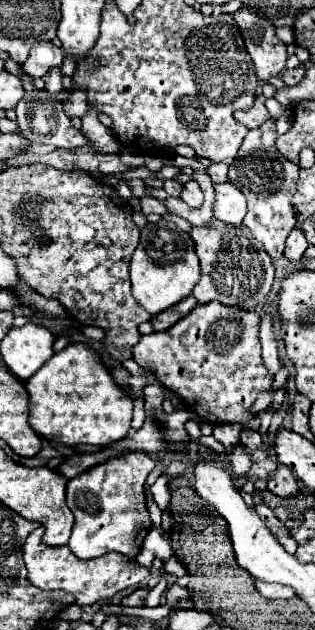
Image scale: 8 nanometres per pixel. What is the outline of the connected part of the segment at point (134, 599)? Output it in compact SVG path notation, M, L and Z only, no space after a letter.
M140 587L140 589L136 589L134 593L130 593L128 597L124 597L124 599L122 599L122 605L130 605L130 607L144 605L144 599L146 599L148 591L150 591L148 587Z

